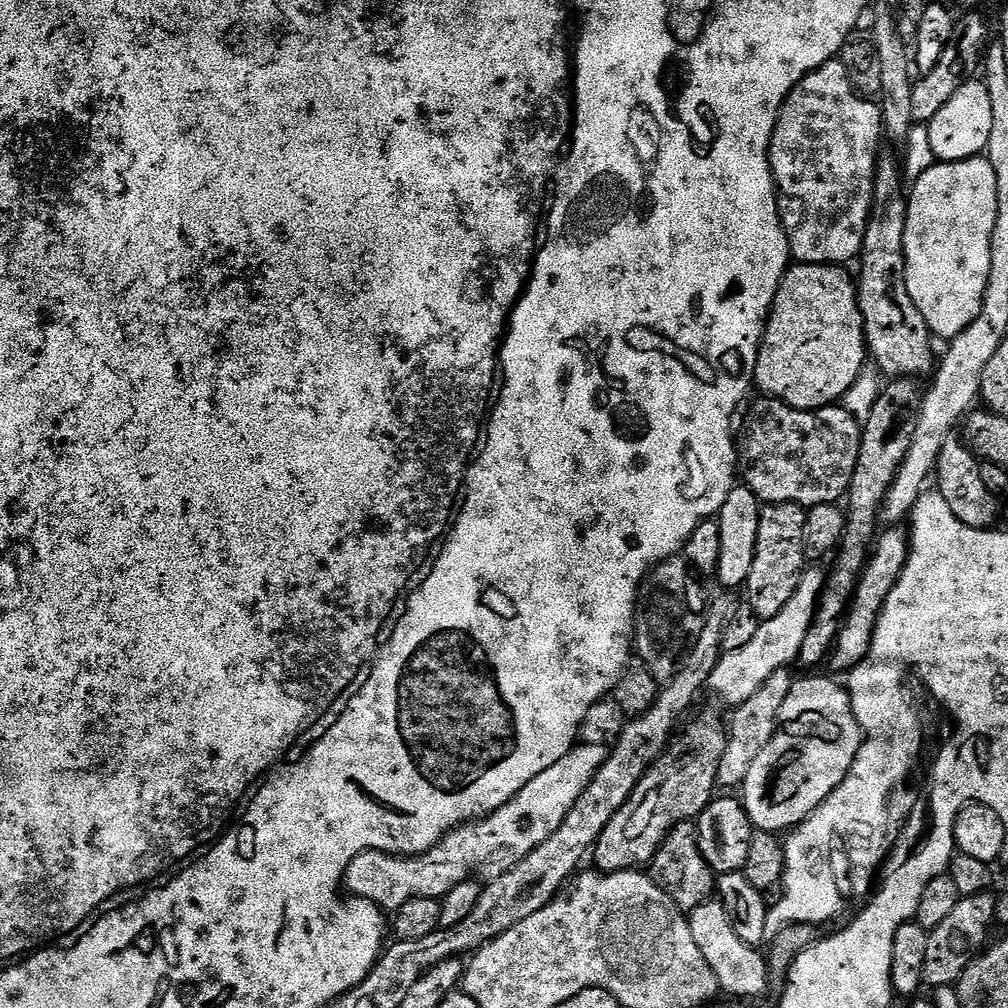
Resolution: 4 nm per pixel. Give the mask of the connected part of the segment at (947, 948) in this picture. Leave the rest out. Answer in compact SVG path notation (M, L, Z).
M991 891L962 896L958 906L954 906L953 912L942 921L942 926L929 931L924 971L924 982L929 989L950 988L956 985L969 962L984 951L990 940L988 931L996 924L996 899Z

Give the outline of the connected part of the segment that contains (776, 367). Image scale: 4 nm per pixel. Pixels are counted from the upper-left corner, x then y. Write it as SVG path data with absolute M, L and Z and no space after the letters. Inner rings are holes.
M793 263L785 272L782 282L776 291L776 297L772 303L772 310L768 314L768 323L764 325L764 338L760 346L758 354L758 362L756 363L756 379L754 381L757 389L761 388L765 397L781 400L786 402L790 407L797 408L803 412L813 412L819 408L833 407L837 402L843 401L847 397L851 388L857 387L861 383L862 377L866 371L864 359L869 359L870 353L868 343L864 340L864 319L862 318L862 310L858 302L858 294L856 293L857 281L852 280L844 273L843 267L835 264L798 264Z

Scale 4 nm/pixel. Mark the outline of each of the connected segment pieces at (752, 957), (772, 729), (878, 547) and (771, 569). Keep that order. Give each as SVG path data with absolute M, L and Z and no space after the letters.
M719 899L707 900L695 908L688 916L688 925L690 934L694 934L694 942L698 942L698 950L702 950L706 962L710 962L710 970L714 970L721 989L729 992L729 997L753 998L767 990L770 973L765 953L757 945L742 942L742 938L734 934L734 926Z
M780 668L754 694L746 698L746 702L735 705L736 712L730 716L730 727L728 728L728 741L726 742L726 754L722 754L722 762L718 762L718 784L721 789L739 789L743 785L746 774L750 774L750 766L754 766L754 758L762 754L762 750L776 736L776 726L780 723L780 711L782 702L790 695L794 683L794 676L791 676L788 668Z
M900 526L885 527L871 549L864 571L860 574L860 581L856 584L856 593L848 605L848 615L844 617L836 645L832 647L830 653L830 665L832 664L836 672L847 674L867 661L878 620L886 606L886 598L890 598L890 590L894 590L894 586L900 581L900 575L908 561L910 536L905 529L904 532L902 529Z
M764 504L760 509L758 542L754 550L754 566L750 566L750 578L742 592L748 595L747 607L758 614L761 622L774 618L794 598L798 582L806 571L804 554L804 523L807 511L798 504Z

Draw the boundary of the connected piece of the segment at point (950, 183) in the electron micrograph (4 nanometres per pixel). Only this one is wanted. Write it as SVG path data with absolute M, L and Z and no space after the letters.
M983 155L974 156L970 160L936 162L925 167L923 171L924 173L917 178L916 185L913 188L911 185L908 192L908 213L906 214L906 234L904 235L906 290L910 290L910 298L914 298L914 306L918 306L918 311L922 313L929 333L936 338L941 336L944 342L950 342L958 334L962 334L962 330L966 330L966 326L970 326L970 322L974 322L974 318L978 318L978 314L982 310L986 284L990 278L990 238L994 234L994 222L998 218L998 178L994 174L994 166L990 166L990 162Z

